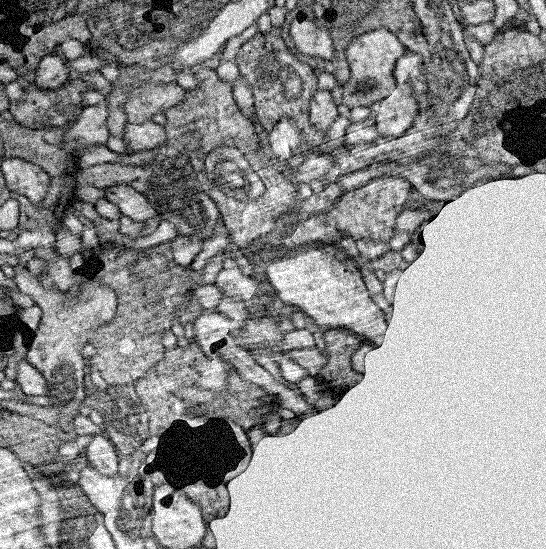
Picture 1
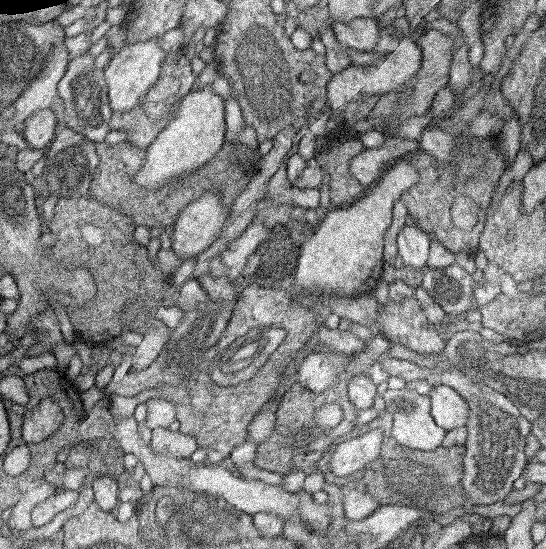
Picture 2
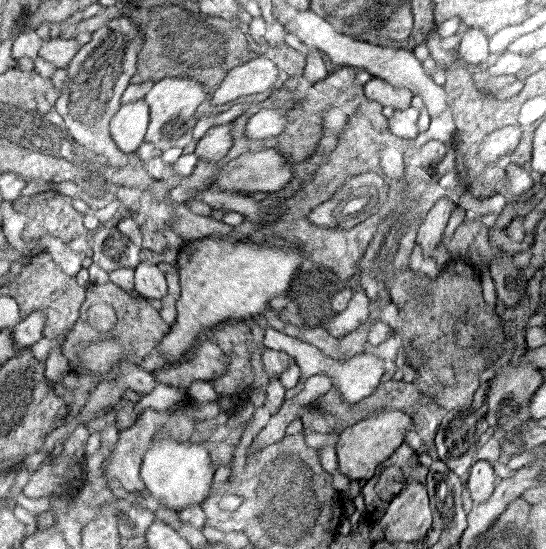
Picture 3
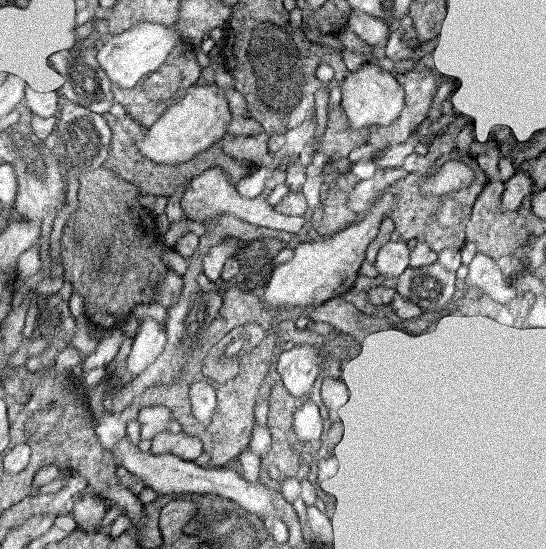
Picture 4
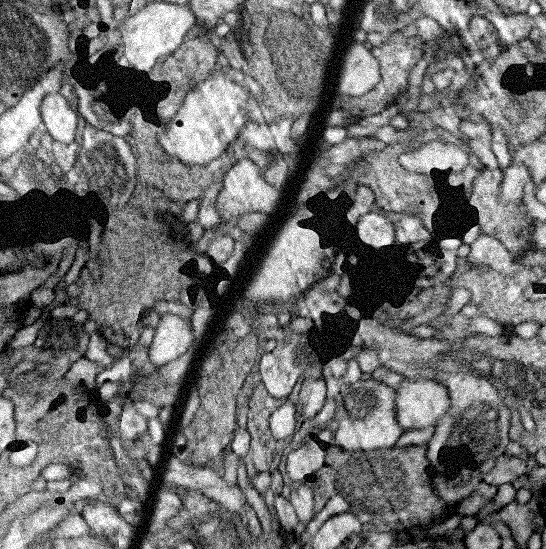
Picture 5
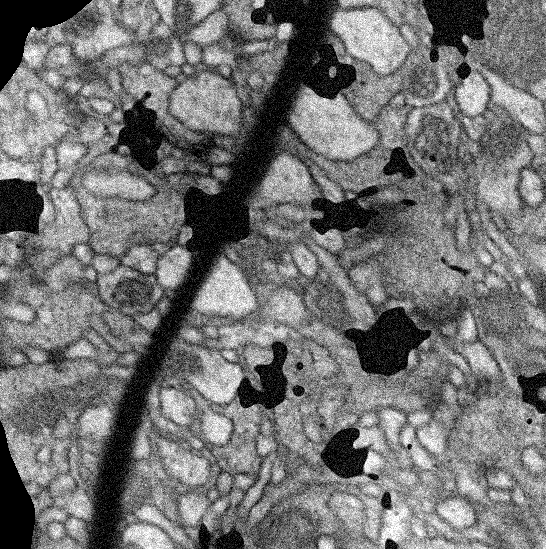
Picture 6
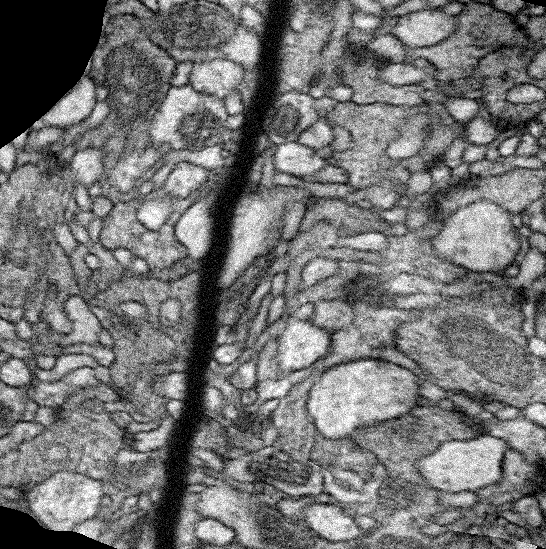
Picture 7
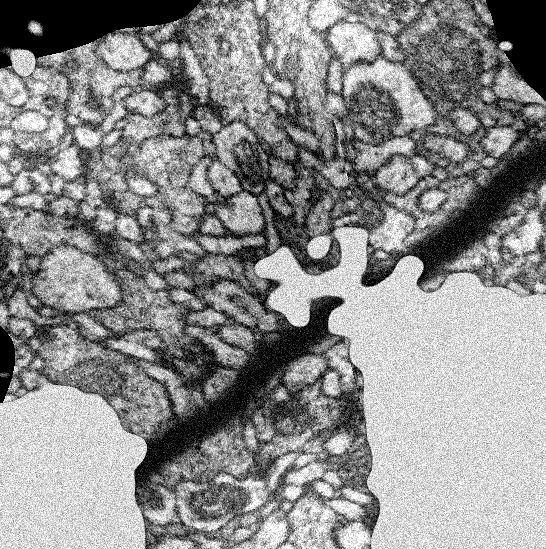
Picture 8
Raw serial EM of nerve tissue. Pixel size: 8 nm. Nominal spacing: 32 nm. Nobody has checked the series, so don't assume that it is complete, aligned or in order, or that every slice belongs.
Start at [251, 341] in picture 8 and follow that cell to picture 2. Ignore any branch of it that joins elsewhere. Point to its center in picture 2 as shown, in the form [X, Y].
[312, 177]

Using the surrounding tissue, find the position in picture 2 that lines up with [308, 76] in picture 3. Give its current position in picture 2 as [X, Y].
[251, 448]

